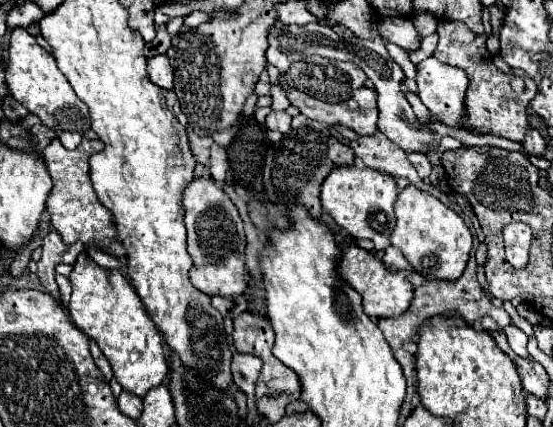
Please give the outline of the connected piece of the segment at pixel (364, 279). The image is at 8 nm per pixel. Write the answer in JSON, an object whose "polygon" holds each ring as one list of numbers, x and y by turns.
{"polygon":[[351,244,343,250,343,258,339,262,339,274,347,284,351,284,351,288,355,288,363,296,363,310,369,318,401,316,413,300,413,284,409,282,409,272,387,270,385,264,375,254,359,248,357,244]]}

